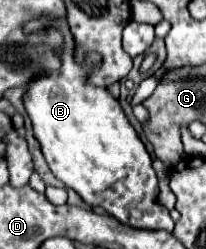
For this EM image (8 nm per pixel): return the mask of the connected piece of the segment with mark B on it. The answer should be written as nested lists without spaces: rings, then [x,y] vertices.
[[[47,19],[29,21],[25,33],[49,27],[55,27],[65,35],[61,71],[41,75],[25,91],[25,109],[49,169],[65,183],[65,187],[77,191],[89,207],[103,207],[123,225],[173,231],[173,219],[169,217],[167,207],[157,201],[157,175],[143,141],[127,121],[119,101],[107,89],[85,83],[89,69],[99,63],[99,55],[89,53],[83,67],[73,61],[73,37],[65,19],[57,19],[55,23]]]

